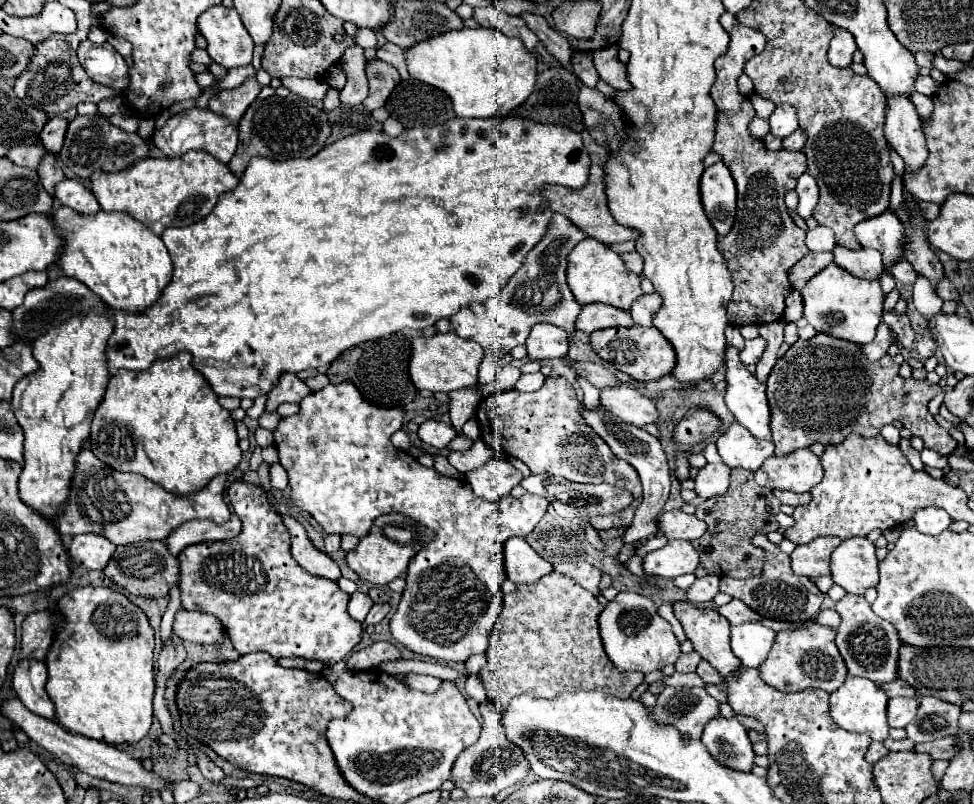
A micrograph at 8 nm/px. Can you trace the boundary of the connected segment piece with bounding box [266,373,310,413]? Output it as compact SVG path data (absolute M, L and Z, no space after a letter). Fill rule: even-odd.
M294 373L282 375L280 377L280 383L272 389L272 393L268 393L266 413L274 413L278 409L278 405L282 405L286 401L300 403L308 393L310 393L310 389L306 387L306 383L300 381Z

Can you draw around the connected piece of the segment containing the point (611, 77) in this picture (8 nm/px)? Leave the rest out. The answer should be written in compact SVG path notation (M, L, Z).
M610 45L606 49L594 51L594 65L602 81L612 85L618 91L630 91L632 85L628 83L626 65L618 59L618 45Z

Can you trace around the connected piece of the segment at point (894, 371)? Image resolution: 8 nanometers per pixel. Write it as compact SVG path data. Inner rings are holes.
M824 333L816 335L810 341L798 339L788 353L776 361L768 383L766 393L772 409L772 435L776 443L776 453L792 453L802 447L810 447L812 443L838 443L848 433L860 433L862 437L876 437L880 429L894 419L900 421L912 435L922 437L926 449L934 449L940 455L950 455L956 449L956 441L934 423L934 417L928 411L930 399L940 391L940 385L932 385L926 379L918 381L914 377L902 379L898 375L898 367L902 365L902 355L884 355L880 361L870 363L862 351L860 345L850 341L840 341L836 337L828 337Z

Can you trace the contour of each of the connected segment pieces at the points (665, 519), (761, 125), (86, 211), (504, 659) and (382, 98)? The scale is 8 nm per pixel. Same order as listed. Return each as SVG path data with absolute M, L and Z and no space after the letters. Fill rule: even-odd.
M666 511L658 521L658 531L668 539L686 539L696 541L706 533L706 523L696 515L686 515L682 511Z
M754 117L750 121L750 133L756 137L756 139L764 139L768 135L770 127L768 127L768 121L766 119L760 119L760 117Z
M64 179L58 187L54 197L64 205L74 209L80 215L94 215L100 211L96 197L78 181L78 179Z
M560 573L544 575L540 581L530 585L518 585L514 593L504 595L504 607L498 615L490 635L490 647L486 651L488 663L480 671L480 677L488 689L488 699L498 707L498 711L504 711L510 699L520 693L556 697L562 691L602 691L620 699L628 699L630 693L644 681L644 675L620 671L612 665L612 661L608 661L598 633L598 615L602 609L604 607L592 593Z
M378 59L378 61L370 61L370 65L366 65L366 77L368 77L368 83L370 83L370 93L368 93L368 97L364 99L362 105L368 111L384 107L390 91L400 81L398 71L392 65Z

